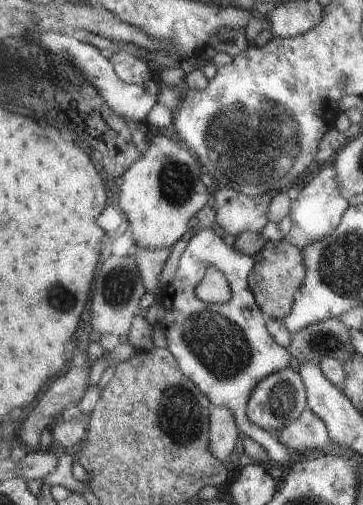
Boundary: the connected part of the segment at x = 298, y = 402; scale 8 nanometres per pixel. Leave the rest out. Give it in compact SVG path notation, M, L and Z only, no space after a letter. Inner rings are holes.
M288 366L286 369L280 369L268 377L264 377L262 381L258 382L258 385L254 386L246 403L246 421L250 421L252 425L256 425L274 436L276 429L282 429L286 423L294 421L302 413L304 407L305 392L301 377L298 372Z

